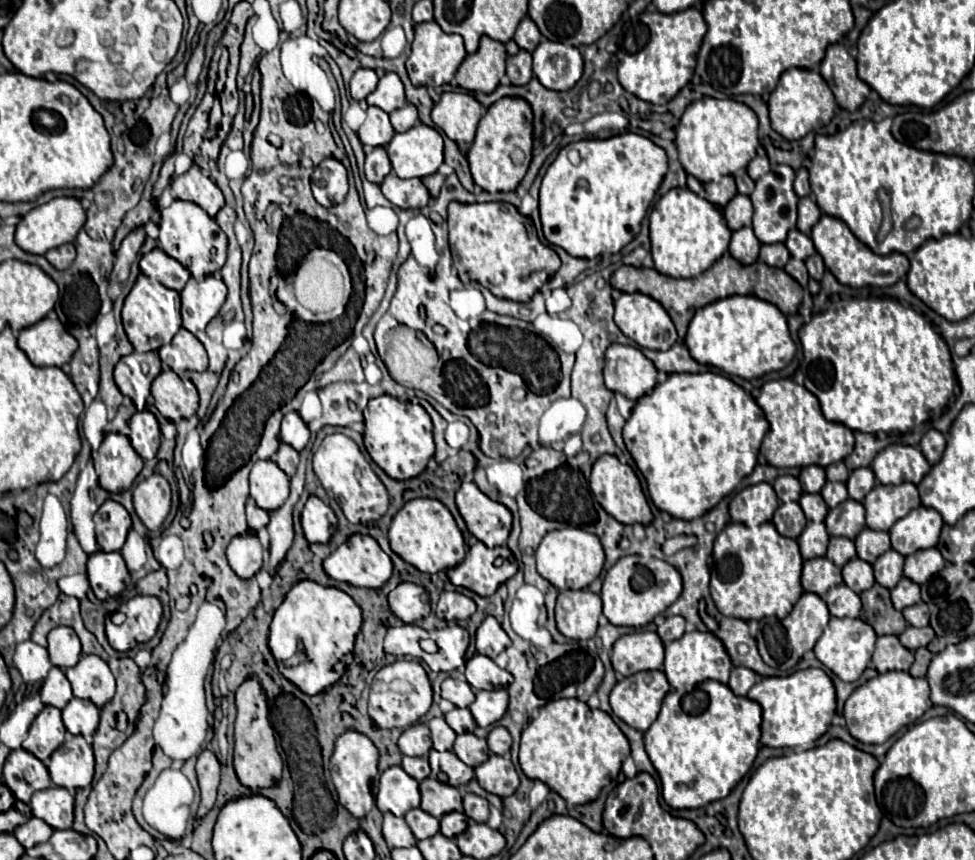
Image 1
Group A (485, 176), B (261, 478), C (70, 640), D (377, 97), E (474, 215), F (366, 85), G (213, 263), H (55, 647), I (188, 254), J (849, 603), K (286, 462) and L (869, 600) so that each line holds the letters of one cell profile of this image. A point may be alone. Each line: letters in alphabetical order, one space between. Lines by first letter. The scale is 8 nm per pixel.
A
B
C H
D
E
F
G I
J
K
L

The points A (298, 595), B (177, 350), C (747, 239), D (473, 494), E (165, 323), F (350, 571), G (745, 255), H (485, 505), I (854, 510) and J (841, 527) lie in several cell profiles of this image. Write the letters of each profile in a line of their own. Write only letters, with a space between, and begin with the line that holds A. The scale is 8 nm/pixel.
A
B
C G
D H
E
F
I J

